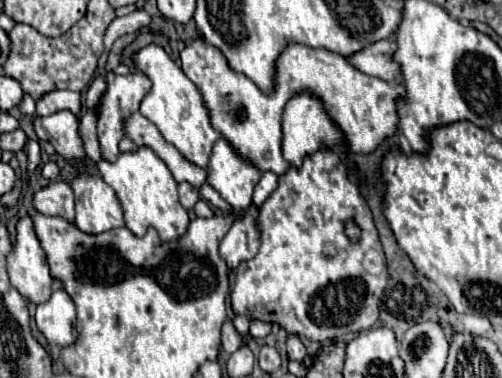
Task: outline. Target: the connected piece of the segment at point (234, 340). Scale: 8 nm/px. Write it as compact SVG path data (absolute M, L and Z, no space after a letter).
M225 321L225 325L223 325L223 331L221 331L221 347L223 347L223 351L227 355L235 353L241 347L241 337L235 331L235 327L233 327L231 321Z

